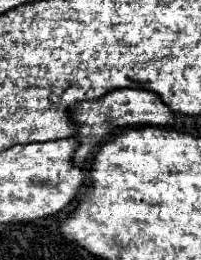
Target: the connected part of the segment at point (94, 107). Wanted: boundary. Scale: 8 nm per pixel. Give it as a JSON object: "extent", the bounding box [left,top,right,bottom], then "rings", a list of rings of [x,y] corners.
{"extent":[69,89,173,167],"rings":[[[113,89],[107,95],[93,99],[93,101],[81,101],[81,105],[73,105],[69,109],[69,117],[73,123],[79,125],[79,131],[75,133],[75,139],[79,141],[77,151],[73,153],[73,165],[83,167],[87,157],[95,151],[95,145],[101,145],[101,141],[109,139],[113,129],[125,129],[125,127],[141,127],[141,125],[169,125],[173,123],[173,113],[163,101],[149,91],[143,89]]]}

